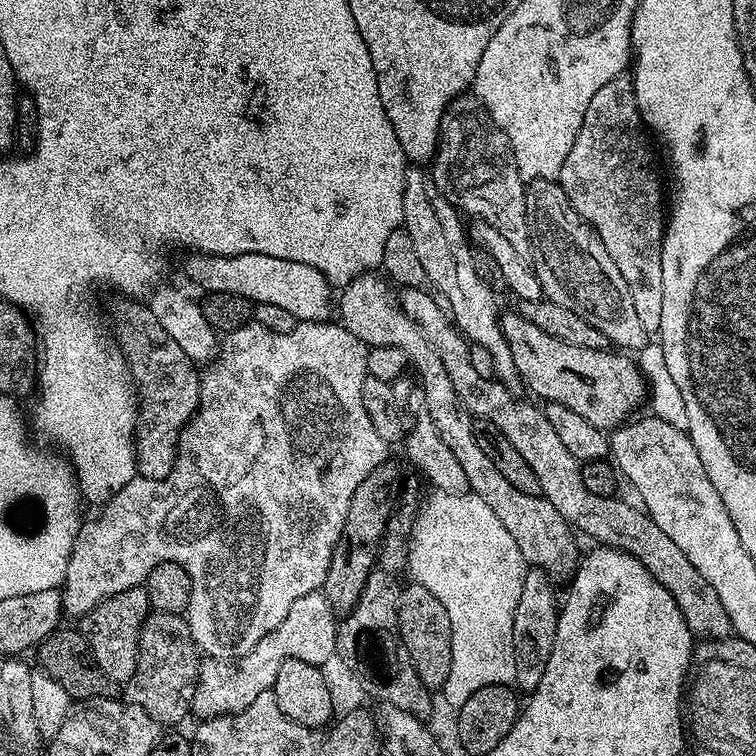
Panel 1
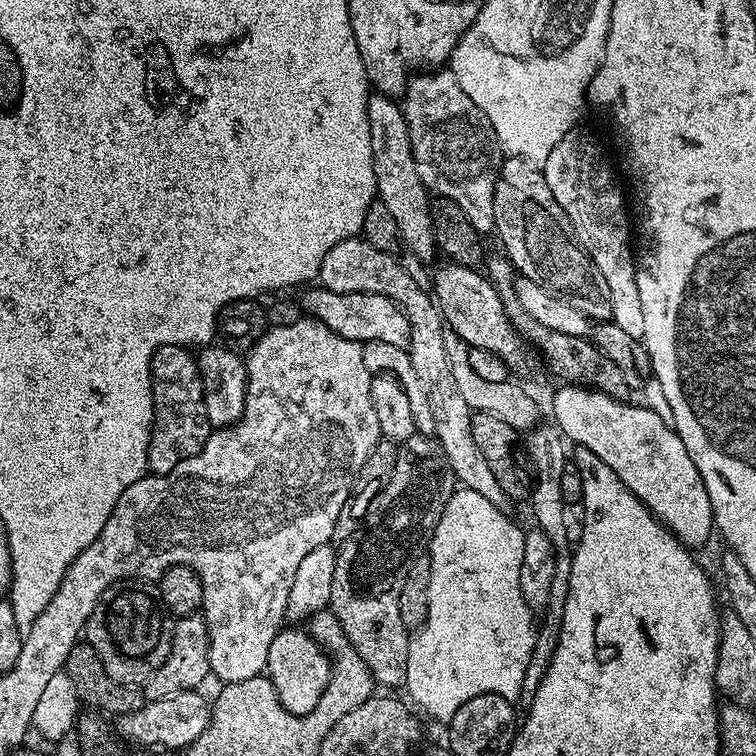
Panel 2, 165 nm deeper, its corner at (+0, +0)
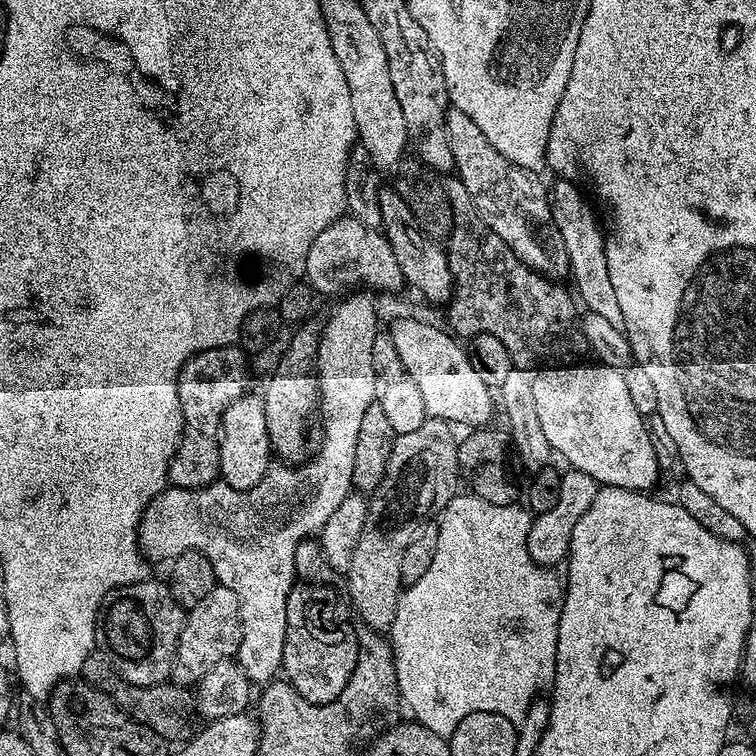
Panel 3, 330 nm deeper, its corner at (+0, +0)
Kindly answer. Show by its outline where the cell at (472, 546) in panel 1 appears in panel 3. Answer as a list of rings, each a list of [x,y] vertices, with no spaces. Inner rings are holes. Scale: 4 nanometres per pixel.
[[[471,494],[453,496],[449,504],[442,510],[442,515],[438,520],[440,533],[434,550],[434,562],[430,562],[426,574],[422,574],[422,578],[418,578],[418,582],[407,585],[398,598],[394,622],[390,629],[390,643],[400,698],[403,707],[407,711],[408,708],[412,711],[411,719],[415,723],[426,726],[426,730],[434,730],[434,734],[439,736],[445,738],[452,736],[458,722],[462,722],[462,718],[466,718],[466,714],[475,712],[502,714],[502,718],[510,718],[513,722],[524,720],[533,700],[543,693],[540,692],[543,688],[545,691],[551,685],[556,676],[558,622],[562,618],[565,585],[562,583],[561,577],[559,580],[555,576],[552,568],[544,568],[541,564],[536,564],[534,558],[530,558],[530,550],[526,550],[526,538],[530,534],[533,517],[523,507],[521,508],[516,504],[494,506]]]

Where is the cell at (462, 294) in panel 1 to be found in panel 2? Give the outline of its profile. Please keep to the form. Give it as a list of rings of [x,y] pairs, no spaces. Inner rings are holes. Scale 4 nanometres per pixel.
[[[372,94],[368,97],[368,117],[378,200],[390,210],[391,217],[398,224],[403,247],[408,247],[415,259],[428,262],[438,252],[434,222],[430,214],[430,193],[422,178],[418,178],[418,166],[414,166],[410,130],[406,126],[403,107],[391,96]]]

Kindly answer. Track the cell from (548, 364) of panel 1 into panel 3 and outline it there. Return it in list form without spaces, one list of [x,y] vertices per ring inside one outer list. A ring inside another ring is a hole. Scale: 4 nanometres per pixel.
[[[381,187],[378,203],[382,212],[382,231],[390,242],[390,250],[394,250],[394,259],[398,262],[398,270],[402,270],[405,285],[409,289],[412,287],[418,295],[425,296],[432,304],[447,305],[452,298],[447,251],[420,229],[414,214],[410,214],[410,206],[406,206],[402,194],[398,194],[395,187]]]

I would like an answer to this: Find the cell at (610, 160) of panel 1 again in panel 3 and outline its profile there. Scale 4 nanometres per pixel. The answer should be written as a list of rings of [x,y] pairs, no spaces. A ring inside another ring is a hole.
[[[560,178],[550,188],[552,217],[562,234],[562,242],[566,242],[566,252],[570,258],[572,270],[571,280],[576,282],[575,291],[580,291],[579,299],[584,299],[583,307],[594,314],[602,314],[613,326],[624,327],[622,309],[618,307],[618,298],[614,295],[614,285],[610,282],[610,270],[606,266],[606,250],[604,249],[605,229],[596,221],[596,212],[592,204],[580,193],[580,188],[568,178]]]

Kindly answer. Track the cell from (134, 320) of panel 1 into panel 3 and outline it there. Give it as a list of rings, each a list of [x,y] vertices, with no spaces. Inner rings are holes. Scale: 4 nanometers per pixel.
[[[229,346],[227,348],[211,348],[195,352],[184,363],[178,374],[178,402],[182,406],[184,429],[180,435],[180,445],[176,447],[176,457],[168,467],[168,483],[174,488],[205,488],[207,484],[217,483],[220,474],[220,423],[222,414],[230,402],[234,402],[249,391],[248,360],[243,348]]]

